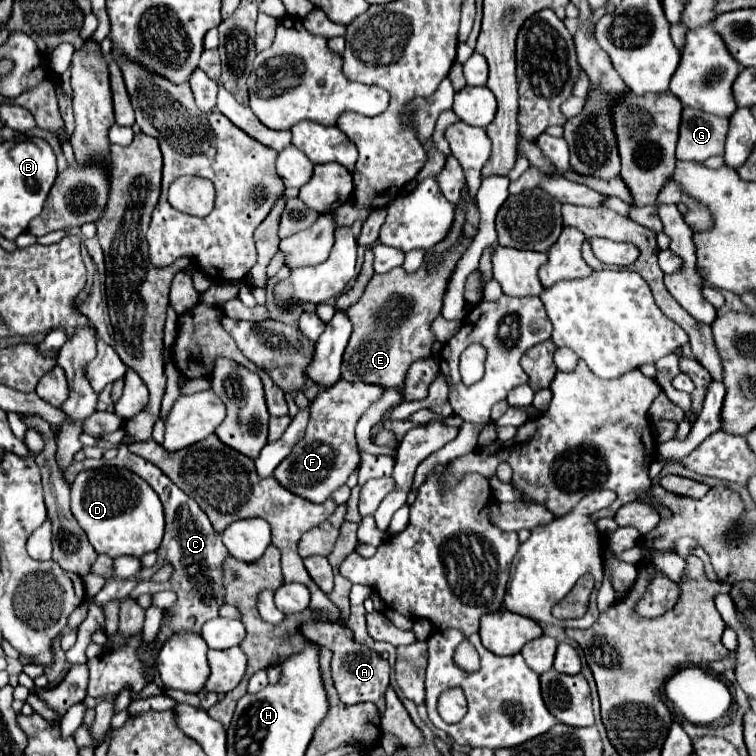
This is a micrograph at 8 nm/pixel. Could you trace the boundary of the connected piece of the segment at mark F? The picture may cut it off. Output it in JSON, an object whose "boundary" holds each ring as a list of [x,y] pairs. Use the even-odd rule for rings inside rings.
{"boundary":[[[340,379],[332,387],[318,393],[310,407],[310,421],[304,439],[292,449],[292,453],[276,467],[274,477],[292,493],[312,501],[322,503],[330,493],[344,485],[350,473],[360,465],[360,453],[354,437],[354,427],[366,409],[384,395],[382,385],[370,385],[364,381]]]}

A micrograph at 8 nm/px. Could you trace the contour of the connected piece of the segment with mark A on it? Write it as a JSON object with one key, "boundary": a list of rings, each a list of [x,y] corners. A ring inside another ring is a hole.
{"boundary":[[[306,623],[302,627],[302,631],[310,641],[328,647],[334,653],[332,655],[332,681],[334,681],[334,687],[340,695],[340,701],[346,703],[346,705],[370,701],[378,707],[378,715],[382,715],[384,709],[386,709],[386,689],[390,685],[390,665],[388,665],[388,661],[384,661],[376,651],[370,651],[364,645],[358,645],[352,639],[350,629],[346,629],[342,625],[336,625],[336,623]]]}

